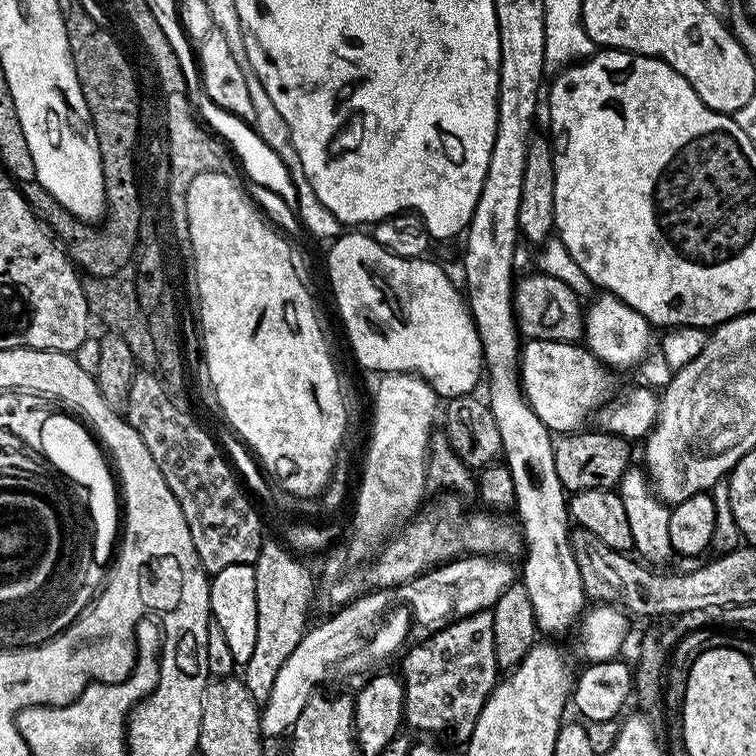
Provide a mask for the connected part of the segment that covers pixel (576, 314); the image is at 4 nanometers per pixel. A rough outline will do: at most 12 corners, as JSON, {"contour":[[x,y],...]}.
{"contour":[[533,271],[515,281],[516,326],[528,340],[576,342],[581,297]]}

